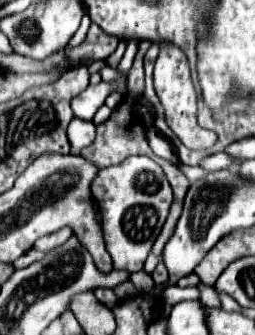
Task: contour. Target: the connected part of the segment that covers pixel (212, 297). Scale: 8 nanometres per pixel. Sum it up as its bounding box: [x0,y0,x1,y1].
[197,283,219,307]

